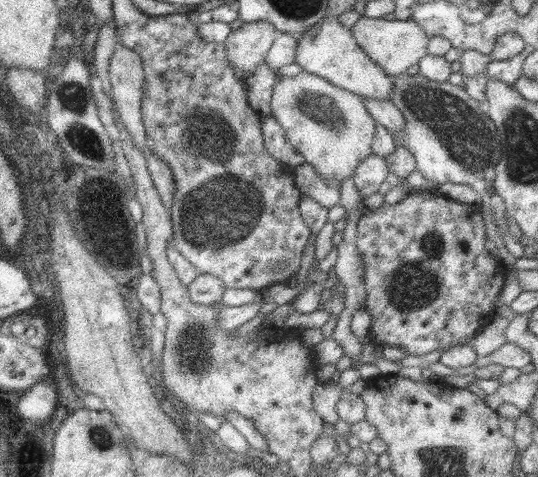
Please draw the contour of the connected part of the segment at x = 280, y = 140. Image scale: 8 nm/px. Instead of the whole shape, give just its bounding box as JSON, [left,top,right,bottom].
[261,116,305,168]

